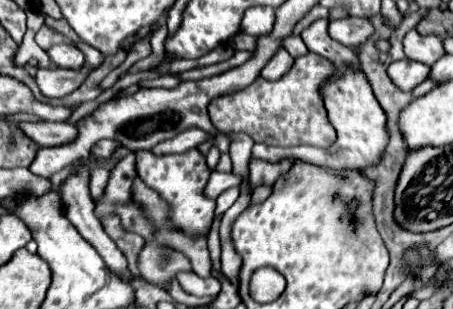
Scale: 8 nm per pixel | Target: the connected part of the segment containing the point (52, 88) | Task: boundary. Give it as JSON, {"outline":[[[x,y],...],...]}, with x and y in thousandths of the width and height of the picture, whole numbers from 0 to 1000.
{"outline":[[[68,191],[64,207],[82,223],[79,269],[84,269],[84,288],[106,320],[132,320],[132,314],[155,307],[159,294],[168,294],[181,275],[181,262],[194,243],[190,217],[177,217],[177,223],[126,217],[124,230],[102,230],[102,223],[84,214],[77,191]]]}

